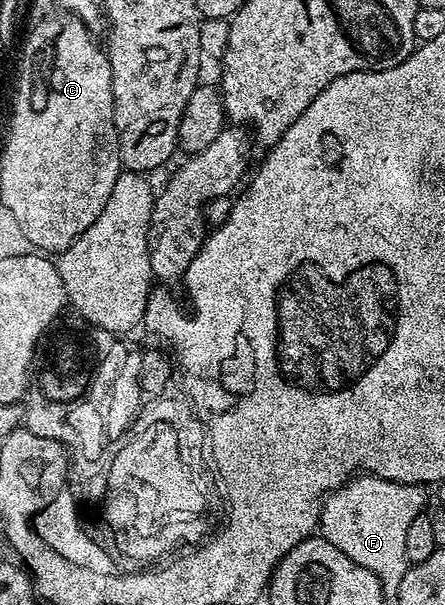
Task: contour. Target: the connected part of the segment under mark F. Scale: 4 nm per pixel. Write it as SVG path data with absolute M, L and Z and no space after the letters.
M369 474L355 475L323 499L320 509L320 535L323 540L332 542L332 546L336 546L340 554L348 554L348 558L352 558L356 566L372 570L372 574L376 574L376 578L380 578L387 589L397 589L408 567L404 554L408 525L412 523L412 518L423 515L426 492L427 489L421 484L401 484Z

